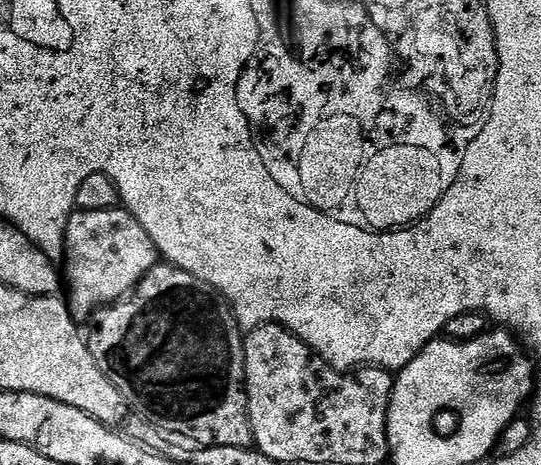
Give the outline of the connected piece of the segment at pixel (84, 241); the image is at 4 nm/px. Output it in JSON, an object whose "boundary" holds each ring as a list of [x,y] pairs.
{"boundary":[[[126,207],[109,211],[81,209],[72,213],[63,240],[63,256],[67,265],[65,300],[80,323],[90,322],[98,309],[122,301],[139,286],[143,276],[161,261],[159,248],[153,239],[149,239],[149,231],[137,223]]]}

